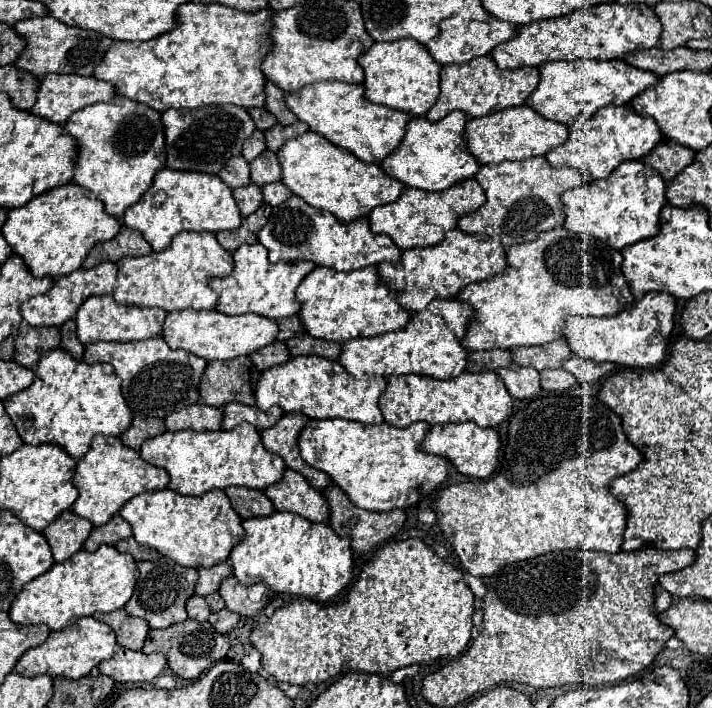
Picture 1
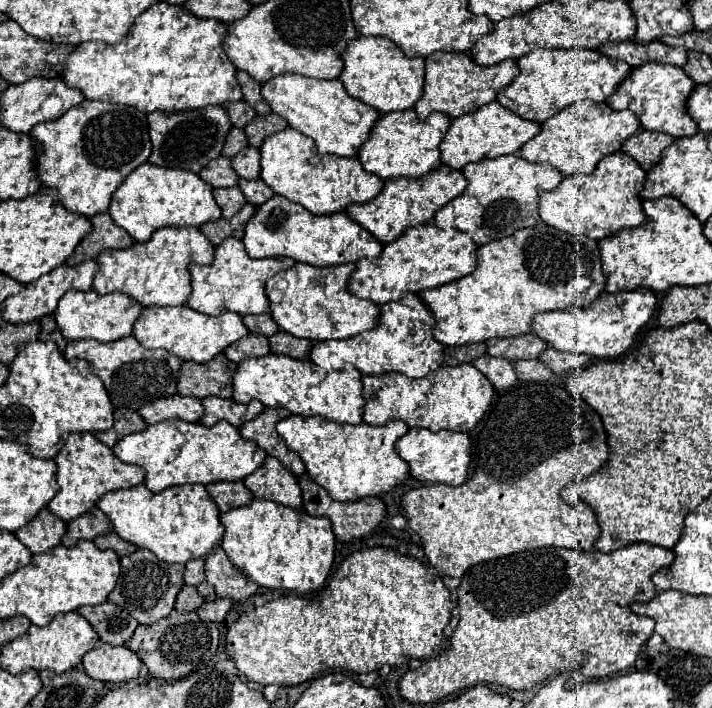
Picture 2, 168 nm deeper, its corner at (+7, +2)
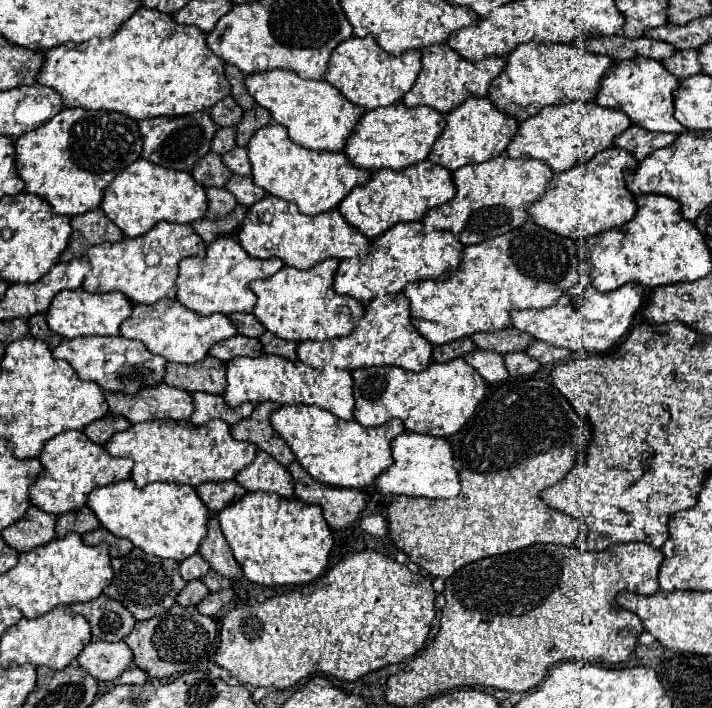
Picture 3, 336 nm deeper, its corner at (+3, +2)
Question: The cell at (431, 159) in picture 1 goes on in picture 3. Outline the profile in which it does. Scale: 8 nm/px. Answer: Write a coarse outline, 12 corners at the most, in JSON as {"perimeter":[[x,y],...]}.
{"perimeter":[[432,107],[366,111],[344,155],[362,169],[424,161],[446,127]]}

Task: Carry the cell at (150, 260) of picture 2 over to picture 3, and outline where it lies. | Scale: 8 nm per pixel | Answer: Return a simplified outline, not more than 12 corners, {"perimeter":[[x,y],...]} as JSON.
{"perimeter":[[160,221],[88,249],[82,289],[174,299],[178,263],[206,255],[190,225]]}

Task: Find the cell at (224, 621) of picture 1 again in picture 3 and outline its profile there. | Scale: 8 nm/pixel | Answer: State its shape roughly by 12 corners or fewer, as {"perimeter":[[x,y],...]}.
{"perimeter":[[232,589],[208,593],[198,607],[204,615],[216,615],[230,599]]}

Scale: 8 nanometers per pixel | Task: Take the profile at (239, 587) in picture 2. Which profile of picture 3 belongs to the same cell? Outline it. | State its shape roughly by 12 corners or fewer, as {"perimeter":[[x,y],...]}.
{"perimeter":[[218,515],[208,521],[208,535],[198,553],[230,579],[242,577],[232,557]]}

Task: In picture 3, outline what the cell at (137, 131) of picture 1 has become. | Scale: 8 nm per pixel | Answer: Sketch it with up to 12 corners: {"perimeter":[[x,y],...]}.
{"perimeter":[[62,109],[14,139],[24,191],[100,207],[140,157],[138,123]]}

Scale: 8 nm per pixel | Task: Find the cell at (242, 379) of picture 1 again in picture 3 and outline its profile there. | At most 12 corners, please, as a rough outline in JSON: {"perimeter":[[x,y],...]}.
{"perimeter":[[206,355],[166,363],[164,383],[188,393],[224,393],[226,367]]}

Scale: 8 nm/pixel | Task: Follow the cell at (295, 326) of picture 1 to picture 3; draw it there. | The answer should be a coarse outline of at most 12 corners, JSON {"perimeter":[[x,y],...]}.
{"perimeter":[[232,313],[228,319],[240,335],[260,337],[264,327],[252,313]]}

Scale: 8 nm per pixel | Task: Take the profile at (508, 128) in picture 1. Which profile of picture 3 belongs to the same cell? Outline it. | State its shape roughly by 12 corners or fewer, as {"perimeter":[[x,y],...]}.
{"perimeter":[[470,97],[428,159],[450,171],[504,153],[518,121]]}

